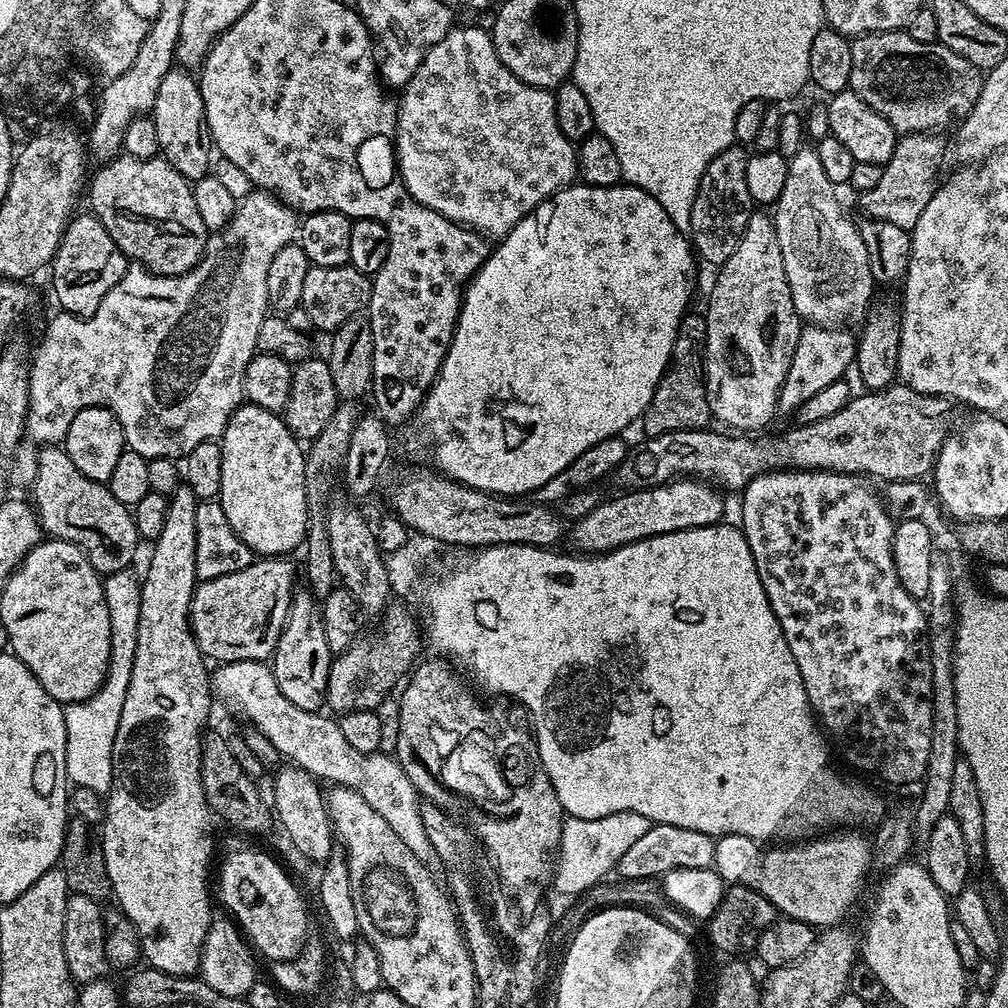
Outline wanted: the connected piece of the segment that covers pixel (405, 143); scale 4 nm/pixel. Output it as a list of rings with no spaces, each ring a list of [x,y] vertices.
[[[467,26],[453,27],[438,41],[425,51],[424,57],[420,60],[418,70],[410,78],[410,82],[404,85],[402,95],[398,100],[398,111],[396,113],[396,134],[394,137],[394,147],[396,150],[396,163],[400,178],[404,185],[408,187],[411,194],[422,206],[442,214],[448,220],[453,220],[455,224],[463,224],[466,228],[474,228],[485,237],[503,238],[507,236],[509,230],[522,218],[526,218],[542,201],[548,200],[555,192],[568,187],[577,179],[578,169],[576,166],[577,145],[558,130],[558,118],[554,110],[555,95],[549,89],[535,88],[526,82],[522,82],[498,58],[498,54],[492,45],[492,38],[489,33],[469,28]]]

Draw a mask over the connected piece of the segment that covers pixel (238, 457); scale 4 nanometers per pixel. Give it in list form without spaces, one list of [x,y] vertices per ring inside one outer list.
[[[241,403],[224,428],[222,486],[218,497],[234,534],[260,558],[292,554],[308,534],[308,495],[304,485],[305,449],[277,413]]]

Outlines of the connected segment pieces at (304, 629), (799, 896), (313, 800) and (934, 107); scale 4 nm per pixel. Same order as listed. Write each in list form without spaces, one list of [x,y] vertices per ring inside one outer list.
[[[293,591],[292,605],[288,611],[288,621],[284,623],[282,634],[276,643],[276,651],[270,660],[278,690],[294,706],[307,712],[320,712],[325,707],[328,694],[328,675],[332,669],[334,654],[327,645],[321,620],[321,605],[311,591]]]
[[[824,834],[819,838],[809,839],[807,842],[792,842],[787,846],[762,846],[761,841],[751,840],[745,836],[721,836],[716,840],[716,849],[714,850],[714,867],[718,875],[724,879],[725,885],[741,884],[744,887],[754,888],[767,898],[772,903],[777,913],[783,914],[790,920],[801,920],[813,926],[836,926],[841,923],[840,920],[844,916],[844,911],[851,906],[856,900],[856,895],[860,892],[860,883],[864,880],[864,867],[874,860],[874,848],[871,843],[868,844],[860,836],[832,836],[836,834]]]
[[[291,762],[277,767],[274,775],[276,777],[272,780],[270,804],[274,809],[275,819],[278,824],[280,820],[289,842],[308,860],[317,860],[317,862],[327,860],[334,851],[334,845],[332,845],[332,840],[334,844],[334,829],[328,819],[326,796],[321,785],[316,777]]]
[[[906,30],[870,32],[852,40],[848,88],[862,98],[897,133],[932,132],[970,114],[984,85],[981,69],[942,43],[914,42]]]

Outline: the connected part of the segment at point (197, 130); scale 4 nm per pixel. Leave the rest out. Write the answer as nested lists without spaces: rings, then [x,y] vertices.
[[[188,70],[168,72],[162,78],[162,86],[158,86],[150,115],[158,130],[160,156],[189,182],[209,175],[214,164],[214,145],[197,77]]]

